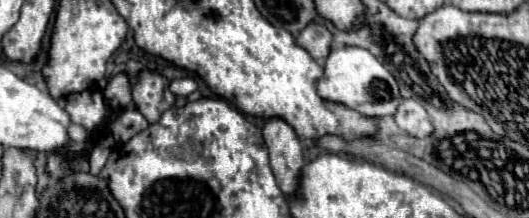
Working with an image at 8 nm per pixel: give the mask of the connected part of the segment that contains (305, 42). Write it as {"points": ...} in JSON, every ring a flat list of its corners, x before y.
{"points":[[311,23,297,35,297,43,303,49,307,49,311,53,311,57,325,59,329,55,329,51,331,51,333,35,331,35,331,31,325,25]]}

